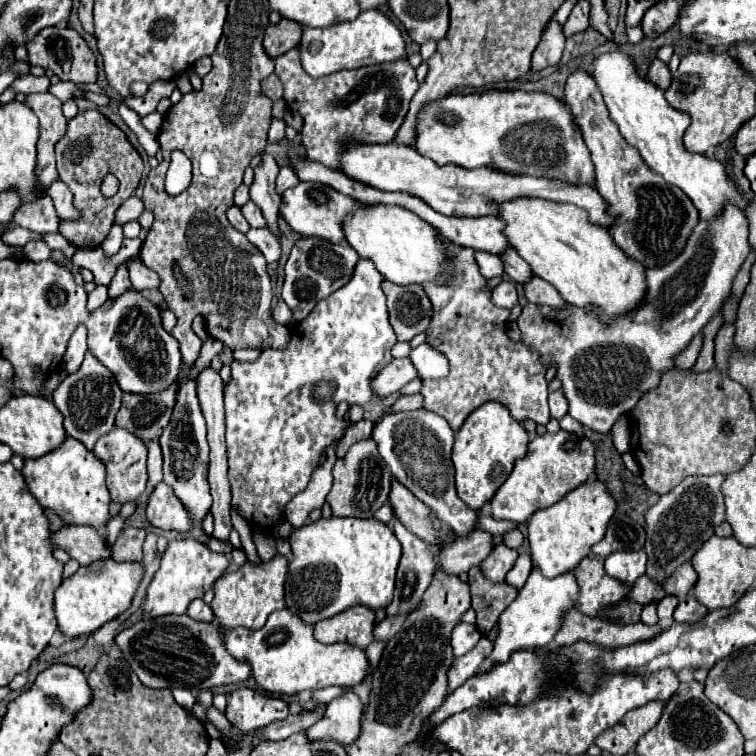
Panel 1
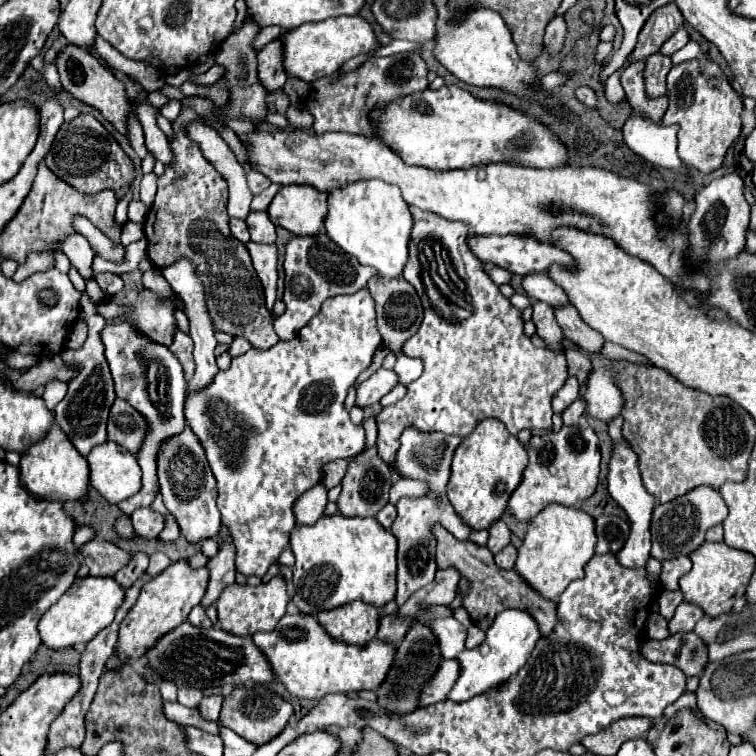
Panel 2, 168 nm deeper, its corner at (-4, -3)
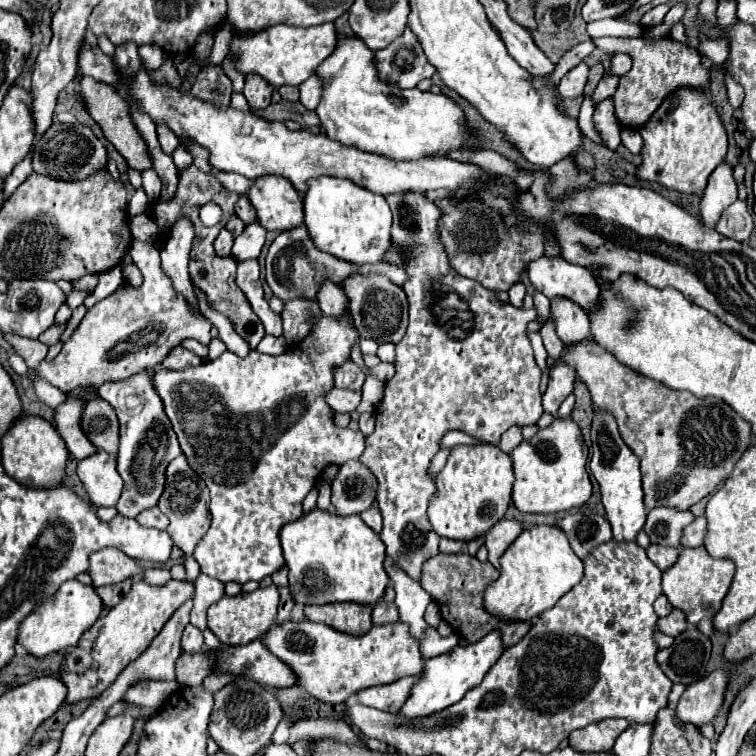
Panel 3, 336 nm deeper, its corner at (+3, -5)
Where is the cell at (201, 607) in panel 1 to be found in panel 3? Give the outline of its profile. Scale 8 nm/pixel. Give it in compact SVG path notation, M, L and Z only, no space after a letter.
M188 624L188 626L184 628L184 634L182 634L182 650L188 652L188 654L194 654L194 652L200 652L202 646L204 646L202 632L200 632L196 626Z

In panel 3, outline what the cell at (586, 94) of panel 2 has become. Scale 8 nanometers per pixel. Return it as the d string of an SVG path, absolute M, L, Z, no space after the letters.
M582 62L580 66L572 68L560 82L558 86L558 94L566 100L566 98L578 98L584 94L584 84L588 78L588 66Z

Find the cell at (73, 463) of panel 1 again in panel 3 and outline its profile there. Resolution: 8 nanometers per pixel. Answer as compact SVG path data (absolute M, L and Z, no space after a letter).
M22 414L20 422L8 430L6 438L2 438L2 464L8 476L12 476L18 484L26 488L56 488L64 484L66 478L66 444L56 432L56 428L38 418Z

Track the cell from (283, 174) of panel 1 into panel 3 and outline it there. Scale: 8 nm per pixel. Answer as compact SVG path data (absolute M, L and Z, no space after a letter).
M240 196L240 200L236 202L236 214L240 216L240 220L244 224L254 222L254 206L250 204L250 200L246 196Z

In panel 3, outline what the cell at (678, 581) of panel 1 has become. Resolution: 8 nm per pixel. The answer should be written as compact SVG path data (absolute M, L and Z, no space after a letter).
M652 544L648 550L646 550L648 558L662 570L666 572L668 568L674 566L674 562L678 560L678 550L672 550L672 548L662 548L662 546L656 546Z

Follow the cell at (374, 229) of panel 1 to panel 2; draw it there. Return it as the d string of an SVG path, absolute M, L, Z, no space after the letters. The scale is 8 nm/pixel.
M359 180L355 184L349 184L345 188L335 188L327 194L327 216L325 216L325 232L327 236L339 244L347 254L355 256L361 264L373 266L379 270L379 274L387 280L401 276L405 262L407 262L407 244L409 244L409 234L413 228L413 218L407 208L407 202L401 198L399 188L385 184L383 180Z

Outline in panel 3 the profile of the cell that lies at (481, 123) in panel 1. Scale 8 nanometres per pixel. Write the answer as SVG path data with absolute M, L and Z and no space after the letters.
M340 38L336 50L320 64L316 74L324 78L324 92L316 114L332 140L396 162L446 158L450 150L480 150L480 140L468 128L460 104L442 92L402 90L380 82L372 62L372 50L360 38Z

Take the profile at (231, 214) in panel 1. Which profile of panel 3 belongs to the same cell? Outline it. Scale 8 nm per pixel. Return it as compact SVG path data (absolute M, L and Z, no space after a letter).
M222 228L220 234L218 234L218 238L216 238L216 242L214 242L216 254L220 254L220 256L230 256L232 244L234 244L234 236L232 236L232 232L228 232L226 228Z

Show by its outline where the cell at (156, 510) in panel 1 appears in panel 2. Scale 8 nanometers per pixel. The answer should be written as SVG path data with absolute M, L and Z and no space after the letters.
M137 508L131 514L135 532L139 532L139 536L143 538L157 538L161 534L161 530L165 528L165 518L163 516L153 516L151 508Z

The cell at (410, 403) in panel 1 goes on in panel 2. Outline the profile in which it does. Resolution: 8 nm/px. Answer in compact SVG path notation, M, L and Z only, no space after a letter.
M367 448L363 454L355 456L349 462L347 474L343 478L343 490L337 500L339 512L343 516L375 516L389 502L389 488L391 488L389 466L379 458L377 448Z

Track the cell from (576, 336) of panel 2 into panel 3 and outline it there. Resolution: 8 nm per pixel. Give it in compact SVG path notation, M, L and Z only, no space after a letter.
M592 340L566 346L560 360L574 366L576 374L590 388L592 402L616 418L622 440L640 458L644 504L648 510L656 506L688 510L704 496L714 492L722 482L726 482L742 452L750 446L750 424L746 424L746 420L742 420L726 402L718 398L696 398L688 392L670 390L668 386L622 366L608 350Z

